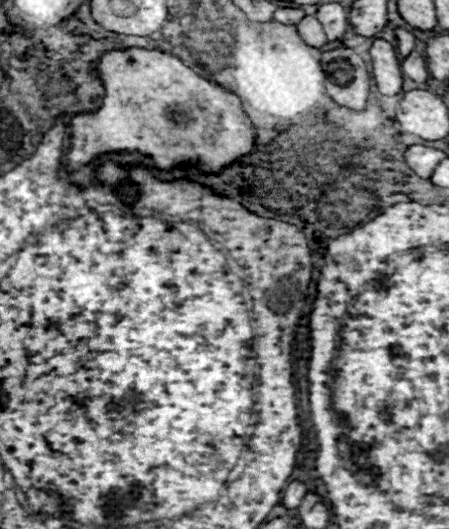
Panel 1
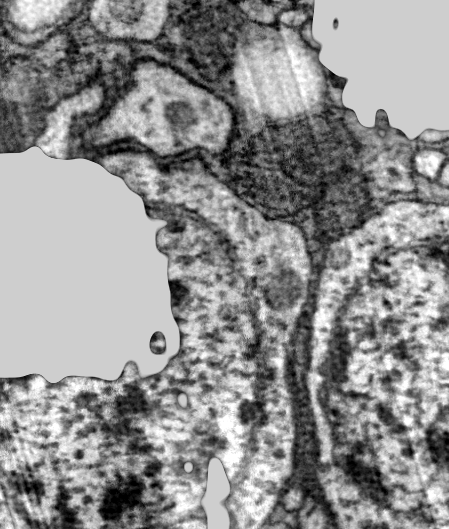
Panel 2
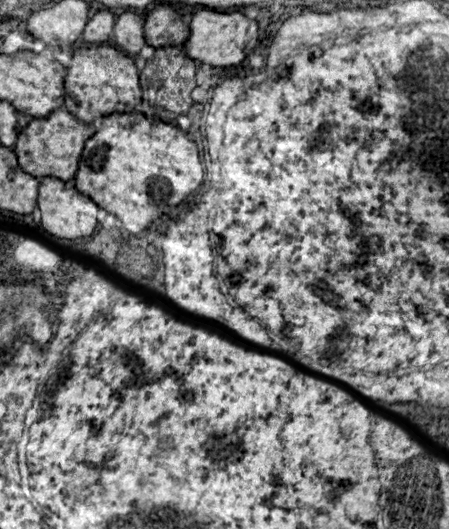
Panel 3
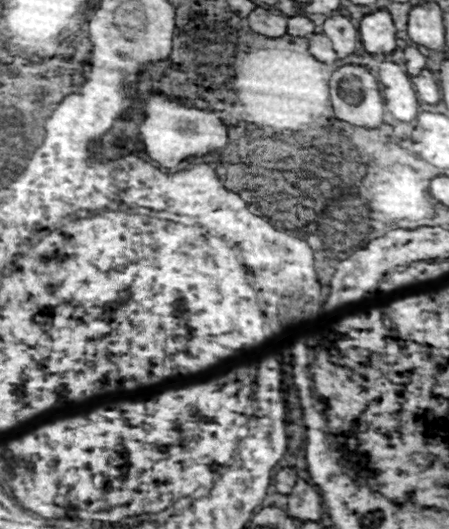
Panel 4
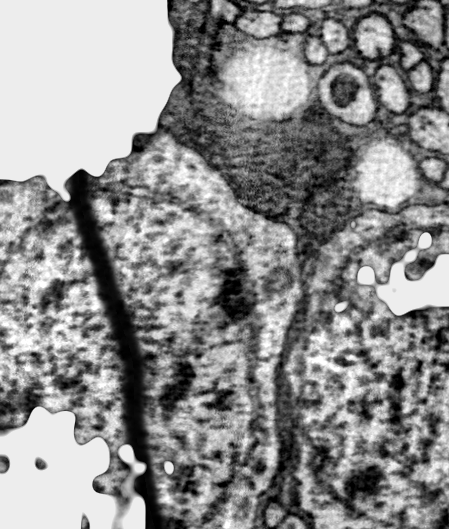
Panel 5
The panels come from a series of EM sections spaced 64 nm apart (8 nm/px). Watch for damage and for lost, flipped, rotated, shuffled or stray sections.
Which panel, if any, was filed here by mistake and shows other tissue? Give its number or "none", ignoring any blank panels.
3

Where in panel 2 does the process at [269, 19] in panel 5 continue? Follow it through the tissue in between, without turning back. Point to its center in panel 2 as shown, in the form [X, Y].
[259, 12]

